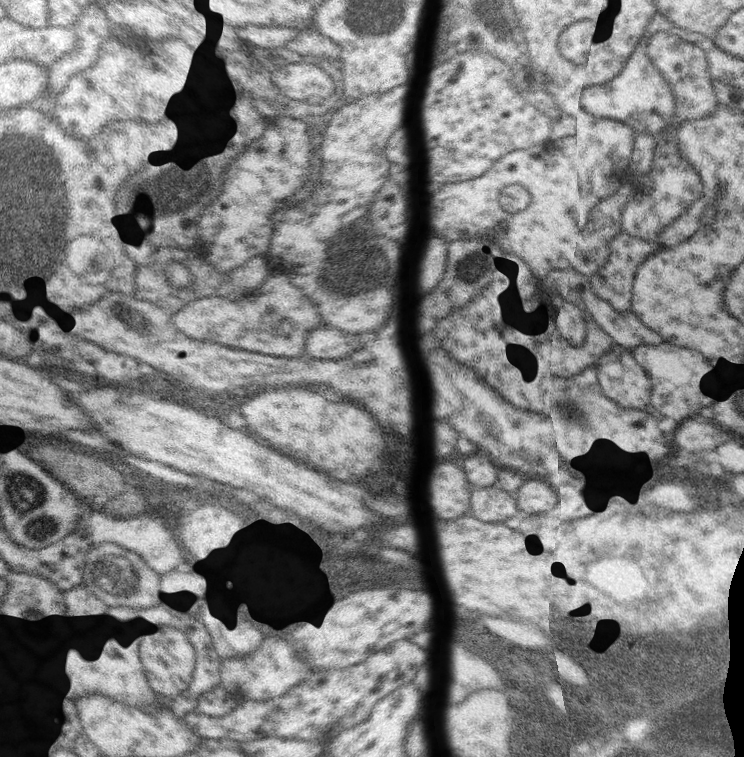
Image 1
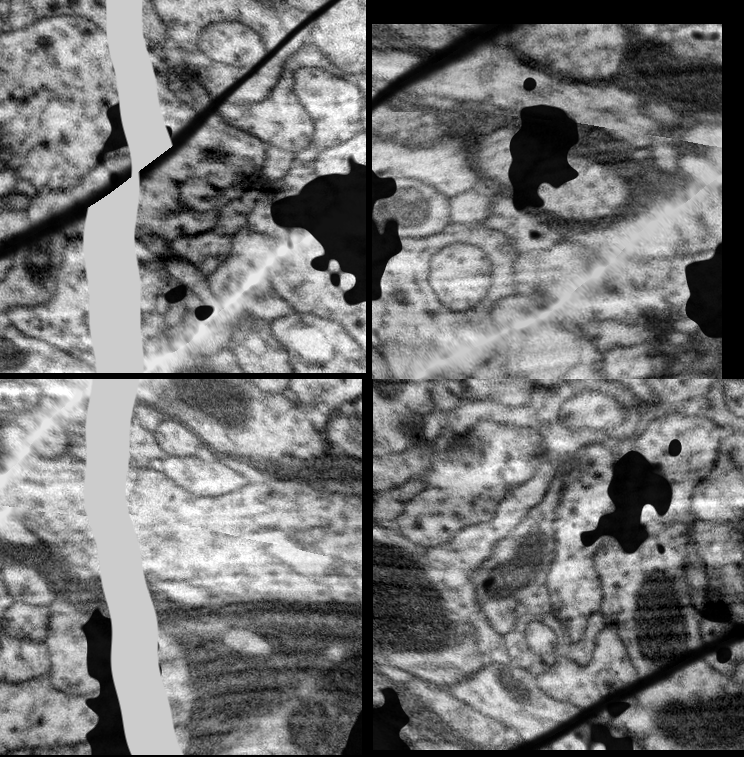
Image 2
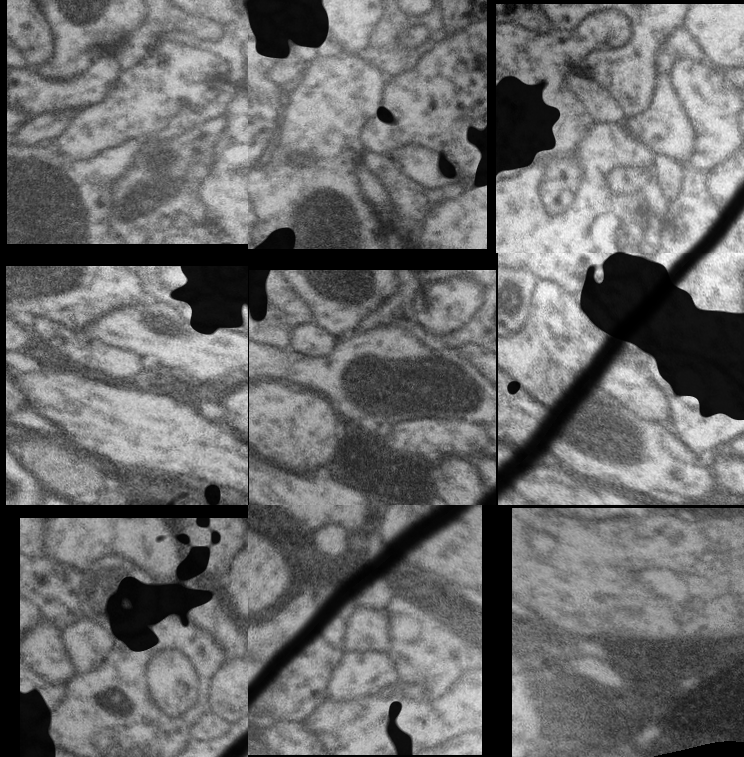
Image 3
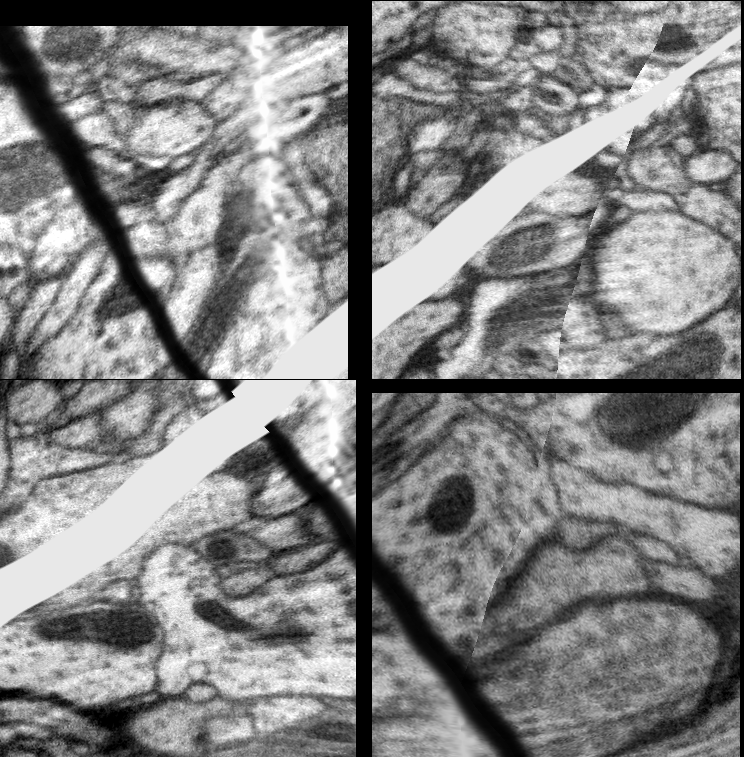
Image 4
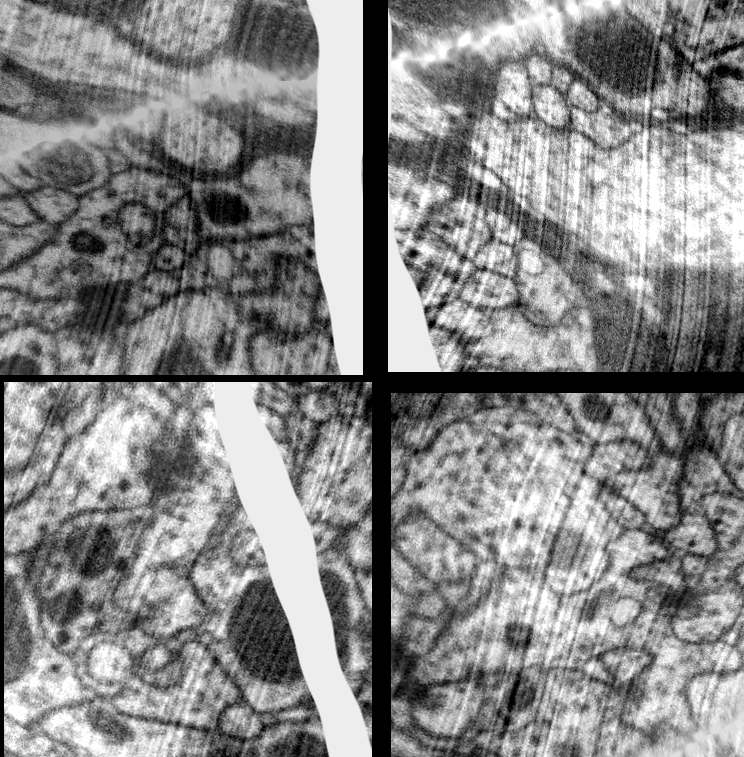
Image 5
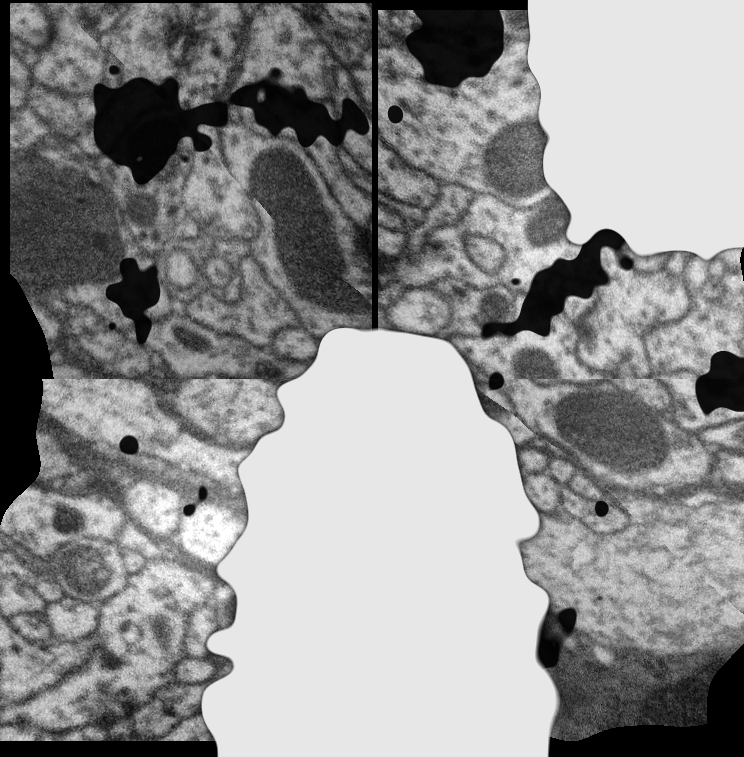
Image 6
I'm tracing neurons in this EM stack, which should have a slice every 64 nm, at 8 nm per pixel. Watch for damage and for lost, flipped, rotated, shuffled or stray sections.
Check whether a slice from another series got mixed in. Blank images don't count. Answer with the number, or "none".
4

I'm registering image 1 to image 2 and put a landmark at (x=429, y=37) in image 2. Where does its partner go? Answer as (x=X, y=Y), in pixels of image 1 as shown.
(x=104, y=368)

